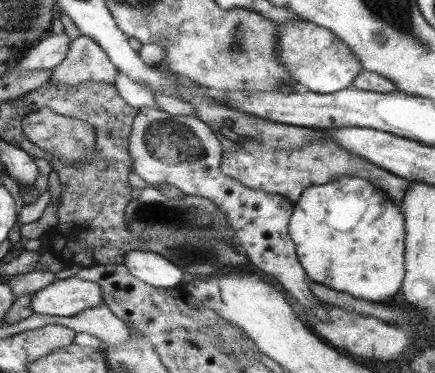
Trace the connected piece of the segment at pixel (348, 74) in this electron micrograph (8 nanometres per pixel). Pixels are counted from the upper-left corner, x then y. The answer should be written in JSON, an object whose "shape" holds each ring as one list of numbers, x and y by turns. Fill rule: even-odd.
{"shape":[[307,20,283,25,277,42,277,57,288,66,297,87,313,93,331,94,354,86,361,69,361,60,332,30]]}

